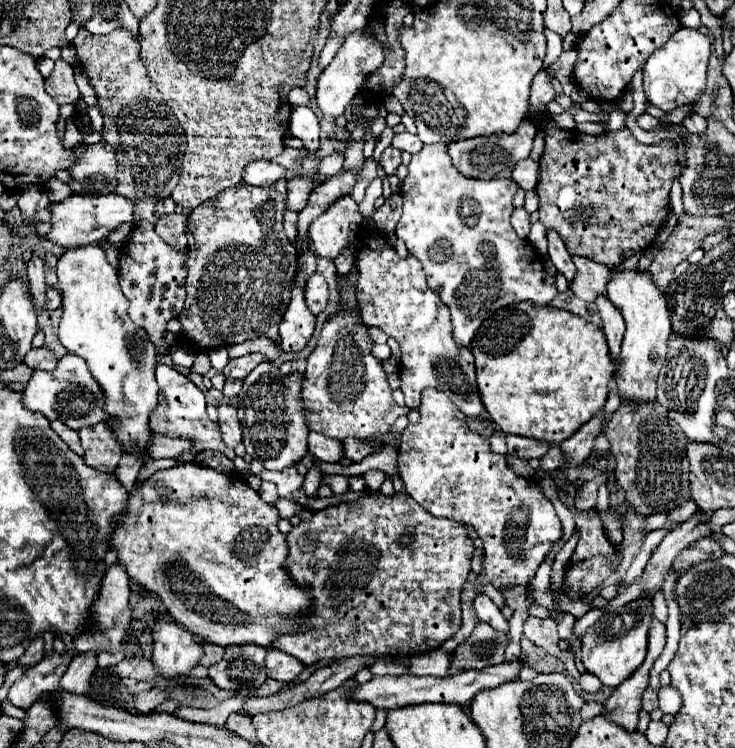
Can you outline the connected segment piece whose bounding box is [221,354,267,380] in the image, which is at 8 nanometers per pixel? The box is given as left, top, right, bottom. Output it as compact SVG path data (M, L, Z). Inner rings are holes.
M247 354L247 356L241 356L241 358L229 360L229 364L221 372L227 378L239 378L239 380L243 380L263 360L267 360L263 354Z

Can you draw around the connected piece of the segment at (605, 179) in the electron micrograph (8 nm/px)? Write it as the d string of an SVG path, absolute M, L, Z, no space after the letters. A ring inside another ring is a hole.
M541 70L533 78L533 88L529 96L529 114L527 120L533 120L539 130L545 134L545 152L539 160L541 178L535 188L539 196L539 220L545 228L557 230L563 238L567 250L575 256L585 256L603 266L617 266L629 256L651 246L651 220L665 220L671 212L669 208L669 190L677 166L677 142L663 140L659 144L645 146L637 142L631 130L623 127L599 136L583 134L579 130L559 128L547 112L547 104L555 100L555 90Z

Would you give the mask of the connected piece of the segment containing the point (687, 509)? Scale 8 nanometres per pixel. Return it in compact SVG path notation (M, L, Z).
M691 502L691 506L683 506L683 508L677 508L671 516L669 516L669 522L665 524L665 528L671 524L671 522L683 522L683 520L689 520L695 512L699 510L699 506L695 502Z

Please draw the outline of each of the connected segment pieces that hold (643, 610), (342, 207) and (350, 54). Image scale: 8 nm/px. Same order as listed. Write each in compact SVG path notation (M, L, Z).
M649 596L633 600L625 604L619 610L619 614L611 614L599 620L581 638L583 642L581 660L585 668L591 674L595 674L605 686L617 688L625 678L629 678L643 664L645 654L647 654L647 638L649 638L651 622L653 622L653 602Z
M343 196L323 212L317 220L309 224L309 238L315 246L315 252L321 258L335 260L343 248L349 246L349 238L359 232L363 216L357 210L357 204L351 196Z
M359 30L353 32L343 42L343 46L335 54L333 62L321 72L321 76L317 80L317 106L319 106L321 114L323 116L333 116L333 118L343 114L345 106L359 94L359 88L363 84L363 76L373 72L373 68L379 68L381 62L383 62L381 46L375 40L365 38Z

